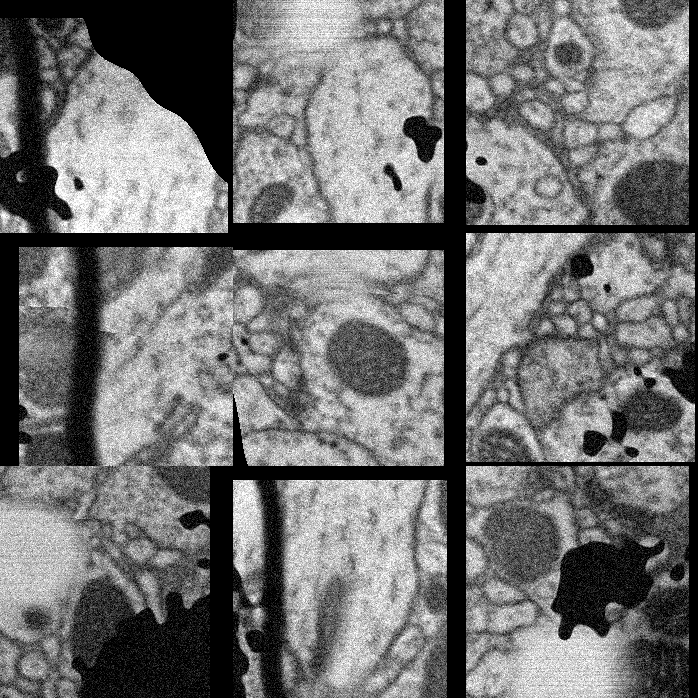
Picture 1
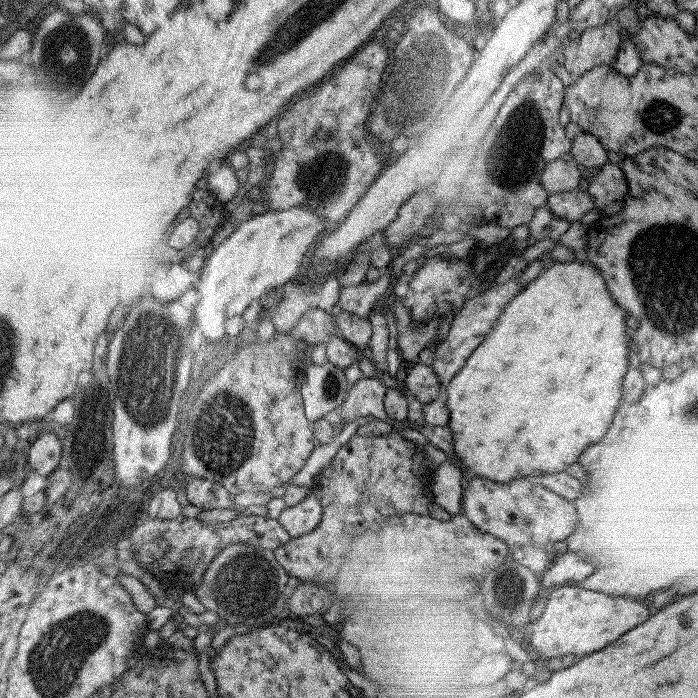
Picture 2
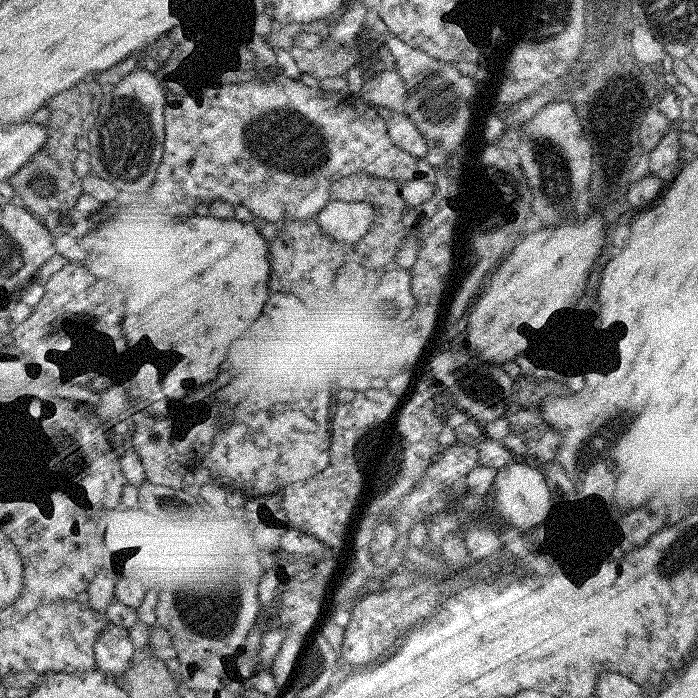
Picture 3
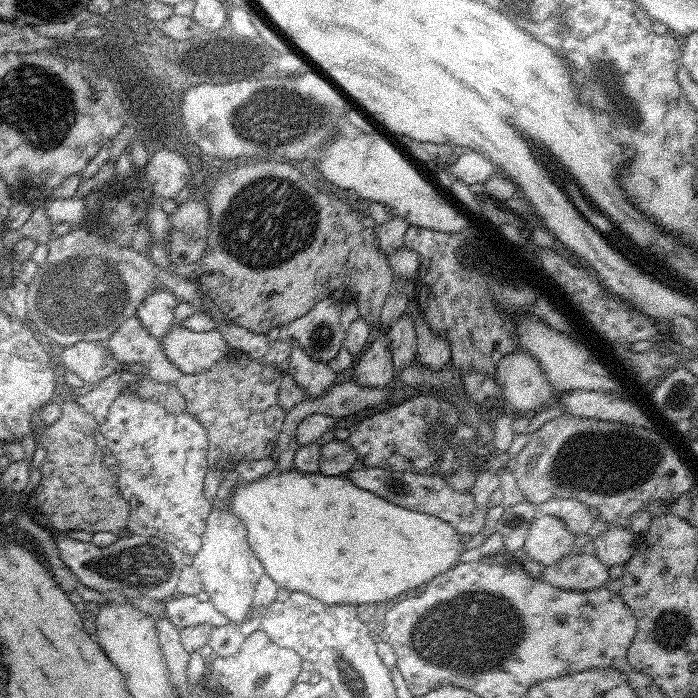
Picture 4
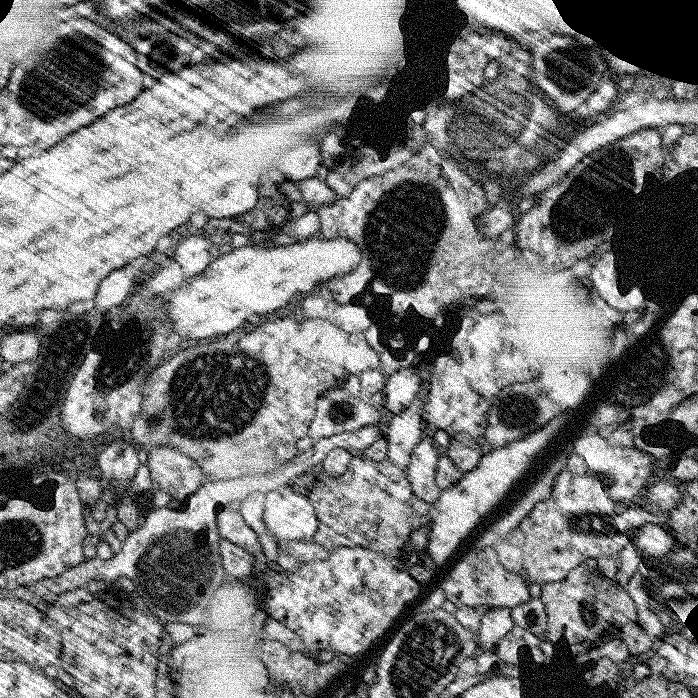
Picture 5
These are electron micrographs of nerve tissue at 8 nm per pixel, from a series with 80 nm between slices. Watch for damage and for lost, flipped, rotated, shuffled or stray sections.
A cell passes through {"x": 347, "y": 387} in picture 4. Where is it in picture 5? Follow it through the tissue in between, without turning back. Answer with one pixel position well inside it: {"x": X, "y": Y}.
{"x": 403, "y": 431}

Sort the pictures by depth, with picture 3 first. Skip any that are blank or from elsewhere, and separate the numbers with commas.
3, 1, 5, 4, 2

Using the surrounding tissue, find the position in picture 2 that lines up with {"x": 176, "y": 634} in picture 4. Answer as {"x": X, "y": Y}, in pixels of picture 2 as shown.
{"x": 594, "y": 574}

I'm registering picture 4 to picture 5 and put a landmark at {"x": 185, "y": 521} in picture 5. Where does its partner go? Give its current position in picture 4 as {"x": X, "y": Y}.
{"x": 131, "y": 277}

